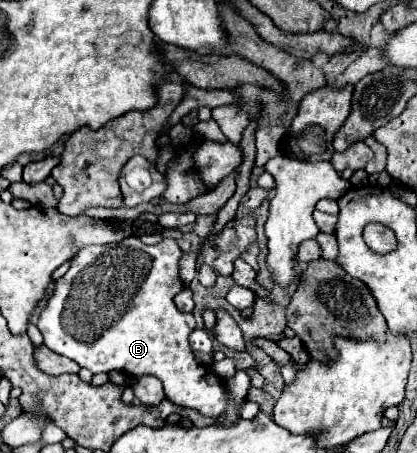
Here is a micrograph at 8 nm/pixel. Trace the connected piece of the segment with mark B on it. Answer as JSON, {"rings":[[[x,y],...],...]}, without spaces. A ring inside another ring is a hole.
{"rings":[[[128,236],[116,244],[86,246],[74,258],[70,270],[56,280],[52,298],[40,314],[38,330],[44,336],[44,346],[56,354],[64,354],[88,368],[92,374],[100,372],[126,372],[130,376],[156,376],[164,384],[166,398],[178,406],[194,408],[204,416],[218,418],[226,412],[228,396],[222,380],[216,372],[204,364],[198,364],[190,346],[190,334],[196,328],[194,316],[184,314],[174,306],[174,296],[180,294],[186,284],[180,276],[182,250],[176,240],[164,238],[160,244],[146,246],[136,236]]]}

